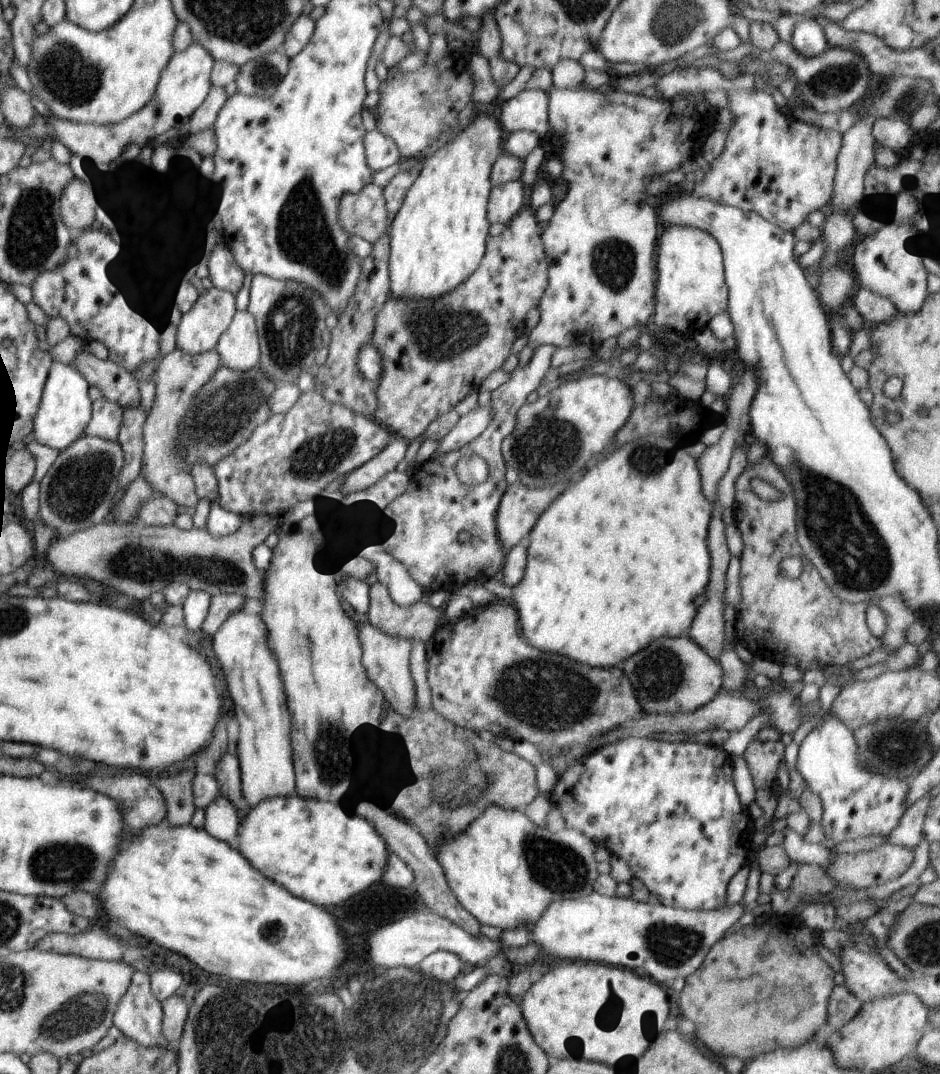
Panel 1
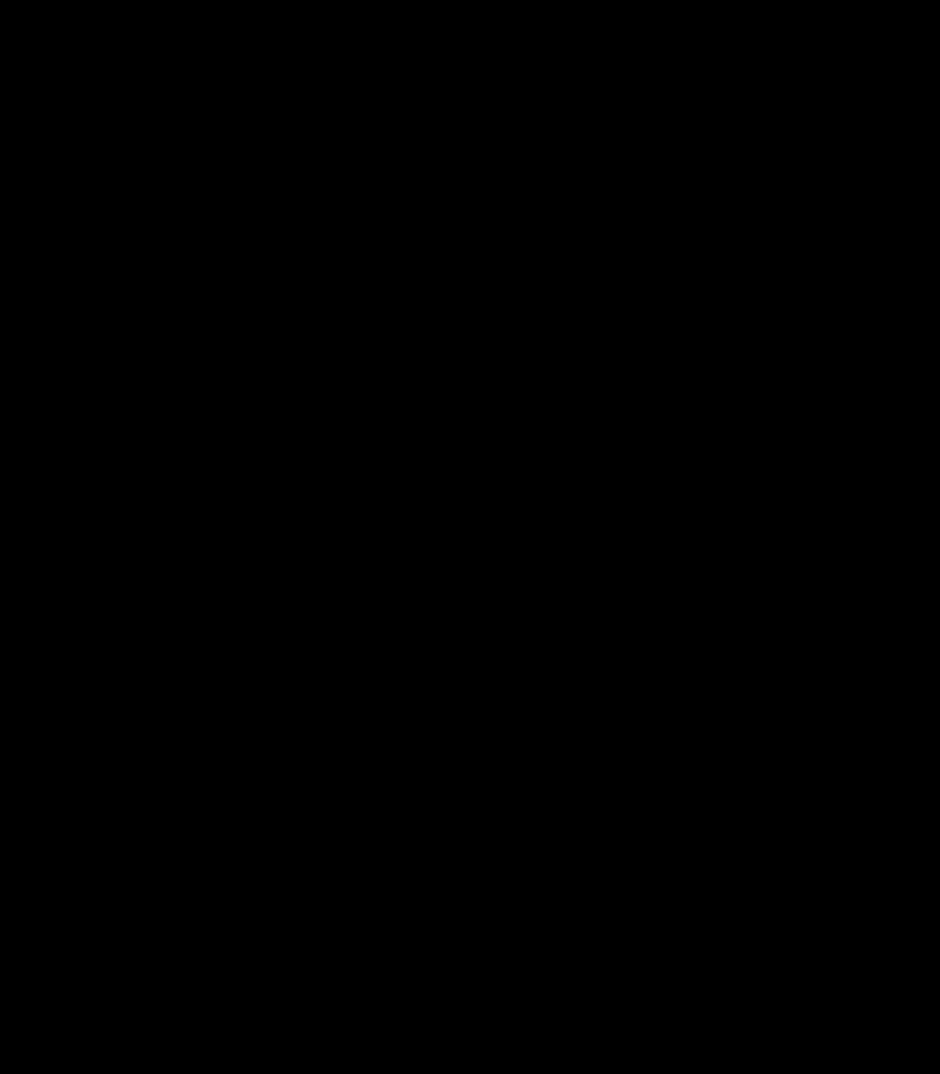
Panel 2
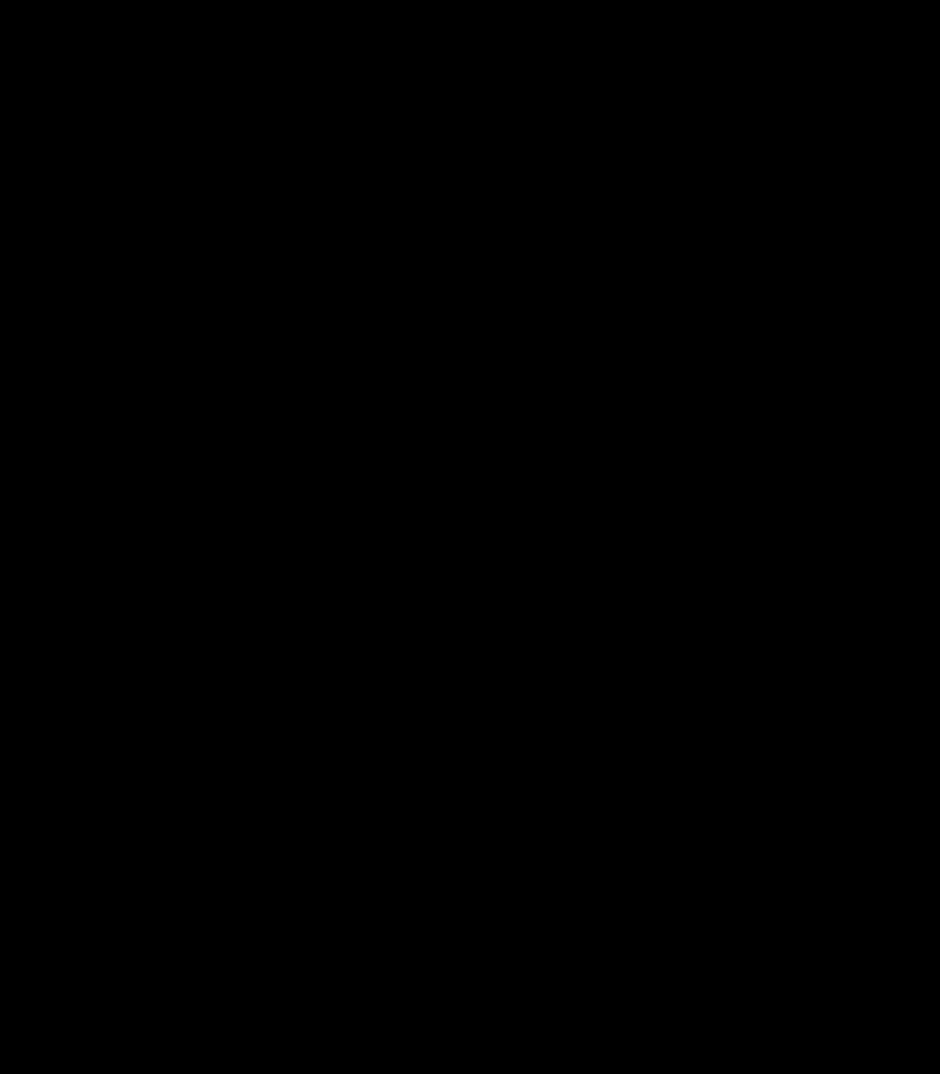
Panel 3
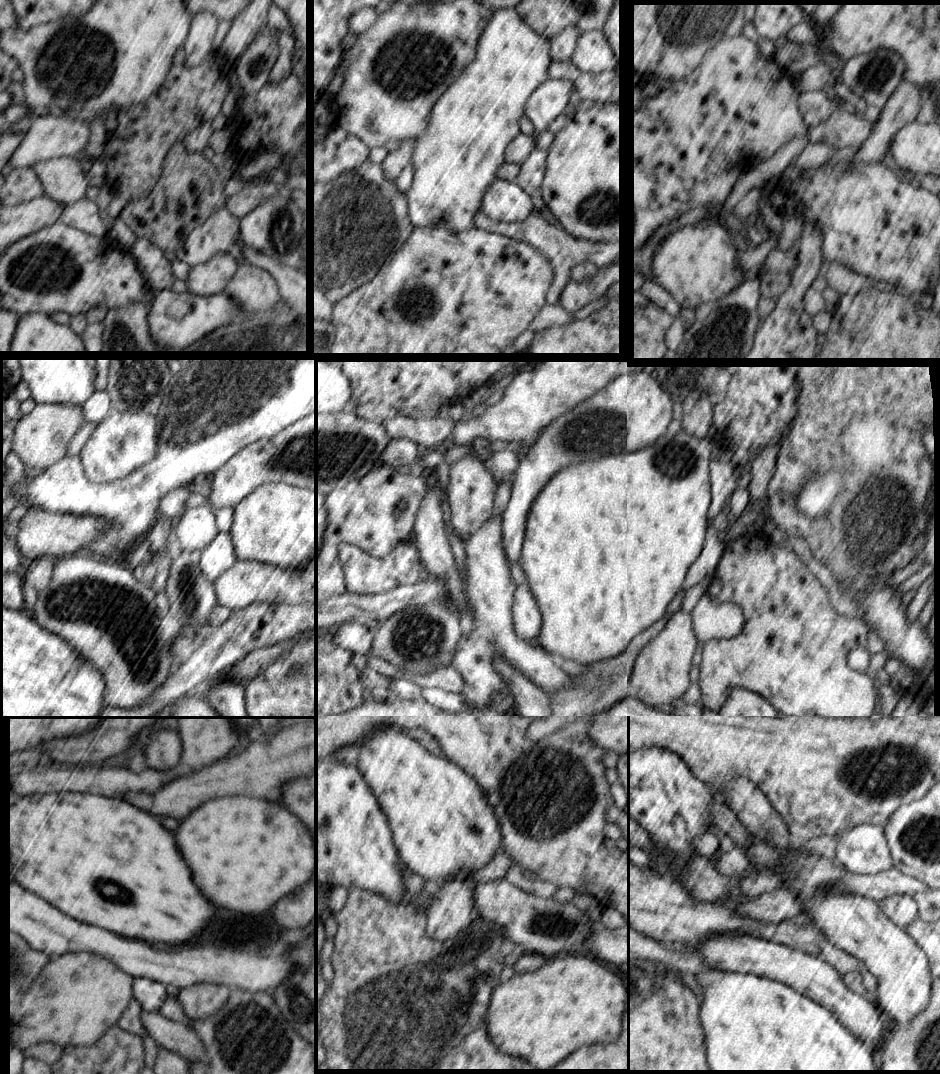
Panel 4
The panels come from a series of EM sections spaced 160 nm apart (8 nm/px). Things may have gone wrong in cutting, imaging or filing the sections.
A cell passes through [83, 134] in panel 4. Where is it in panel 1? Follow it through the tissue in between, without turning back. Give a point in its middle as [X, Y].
[0, 156]

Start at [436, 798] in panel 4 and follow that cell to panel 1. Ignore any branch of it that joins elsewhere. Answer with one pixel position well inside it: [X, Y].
[504, 869]

